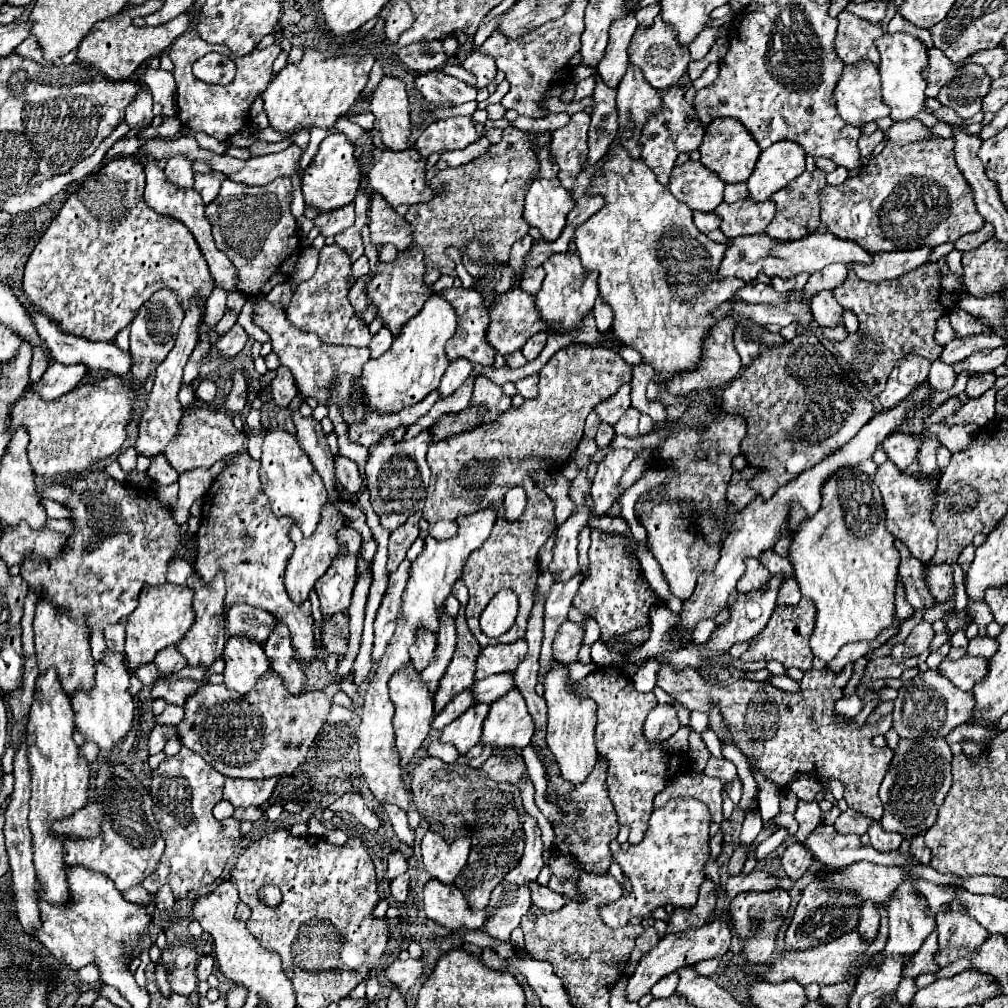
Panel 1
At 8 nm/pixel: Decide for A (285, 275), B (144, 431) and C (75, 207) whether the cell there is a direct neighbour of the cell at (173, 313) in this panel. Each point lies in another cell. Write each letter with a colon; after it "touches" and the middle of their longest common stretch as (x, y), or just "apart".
A: apart
B: touches (173, 345)
C: touches (151, 296)

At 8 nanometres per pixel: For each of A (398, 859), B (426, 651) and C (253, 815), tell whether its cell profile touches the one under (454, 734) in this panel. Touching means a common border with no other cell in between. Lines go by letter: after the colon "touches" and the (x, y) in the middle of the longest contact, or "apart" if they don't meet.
A: apart
B: apart
C: apart

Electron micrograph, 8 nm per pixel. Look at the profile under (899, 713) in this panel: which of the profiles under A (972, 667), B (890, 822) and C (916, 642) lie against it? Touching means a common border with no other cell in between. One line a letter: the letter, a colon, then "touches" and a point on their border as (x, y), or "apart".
A: touches (952, 682)
B: touches (924, 737)
C: apart

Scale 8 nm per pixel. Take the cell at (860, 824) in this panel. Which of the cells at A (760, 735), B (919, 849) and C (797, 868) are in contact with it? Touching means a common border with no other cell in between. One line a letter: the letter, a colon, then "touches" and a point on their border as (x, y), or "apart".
A: touches (860, 812)
B: apart
C: apart

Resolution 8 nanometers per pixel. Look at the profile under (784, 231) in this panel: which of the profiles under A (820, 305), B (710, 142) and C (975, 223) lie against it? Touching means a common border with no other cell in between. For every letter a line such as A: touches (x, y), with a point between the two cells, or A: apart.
A: apart
B: apart
C: touches (819, 203)

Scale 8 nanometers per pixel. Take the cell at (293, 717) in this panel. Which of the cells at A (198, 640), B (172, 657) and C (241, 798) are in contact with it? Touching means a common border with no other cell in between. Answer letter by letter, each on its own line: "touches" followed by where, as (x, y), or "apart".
A: apart
B: apart
C: touches (252, 779)

